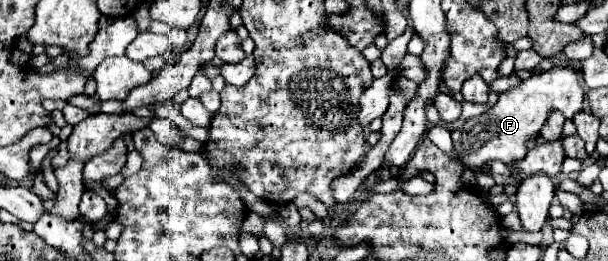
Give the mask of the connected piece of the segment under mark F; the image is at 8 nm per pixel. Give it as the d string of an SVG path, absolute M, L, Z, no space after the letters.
M554 66L552 70L532 74L530 78L522 80L520 86L502 92L494 108L480 114L478 118L466 120L460 130L452 132L454 148L460 160L470 168L480 168L492 160L502 160L504 164L522 160L526 156L528 140L538 138L540 128L552 110L560 110L566 118L574 118L574 114L582 110L582 104L584 90L578 84L576 72L568 66Z

